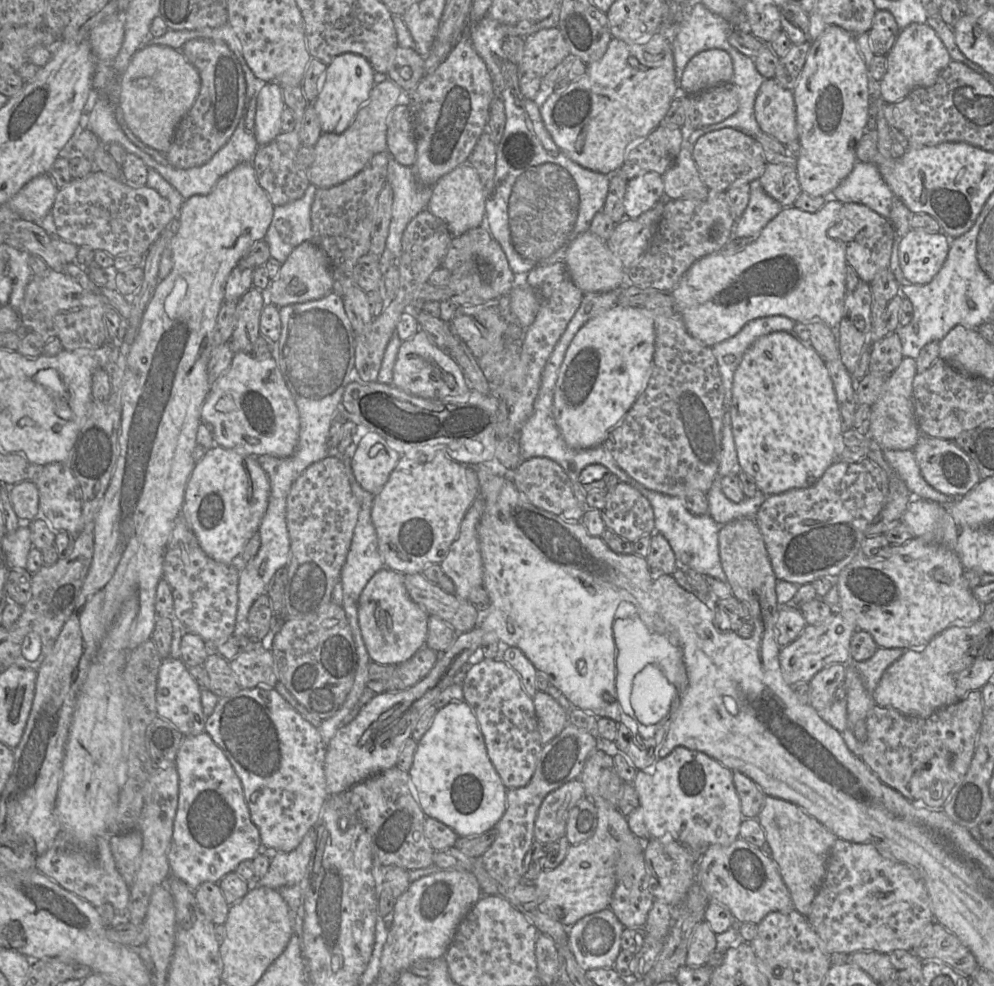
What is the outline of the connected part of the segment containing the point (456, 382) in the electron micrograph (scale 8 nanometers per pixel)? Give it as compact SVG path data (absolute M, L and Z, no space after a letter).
M421 329L410 339L402 341L393 366L392 385L425 399L462 396L470 390L461 368L450 354L432 343Z

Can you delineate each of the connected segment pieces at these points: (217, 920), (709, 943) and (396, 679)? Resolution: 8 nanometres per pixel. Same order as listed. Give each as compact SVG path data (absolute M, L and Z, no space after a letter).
M204 882L194 895L199 908L215 925L224 924L230 905L226 902L218 883Z
M705 920L700 921L689 938L686 965L689 967L706 965L715 947L716 934Z
M423 646L410 659L396 665L385 691L401 691L415 685L430 672L438 657L437 651Z

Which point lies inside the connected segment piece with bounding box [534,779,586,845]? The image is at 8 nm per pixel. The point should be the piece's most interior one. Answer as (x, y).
(550, 824)

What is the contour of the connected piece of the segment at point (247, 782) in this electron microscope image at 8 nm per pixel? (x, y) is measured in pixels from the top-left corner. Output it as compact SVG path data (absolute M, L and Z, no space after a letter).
M255 687L251 689L241 688L233 695L219 698L213 713L206 719L205 731L225 753L241 781L251 821L259 830L262 850L286 853L293 851L300 844L305 834L313 827L315 828L319 815L329 797L324 773L327 745L323 743L318 728L306 721L274 688Z

